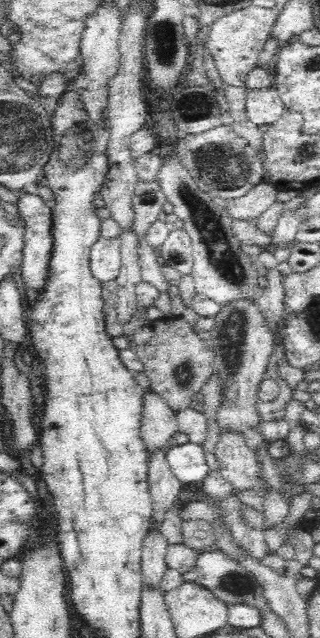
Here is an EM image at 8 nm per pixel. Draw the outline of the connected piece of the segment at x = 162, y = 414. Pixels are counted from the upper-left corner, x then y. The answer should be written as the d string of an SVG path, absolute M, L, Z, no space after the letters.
M153 391L145 393L140 436L149 456L163 450L166 457L168 441L178 431L175 413L161 396Z

